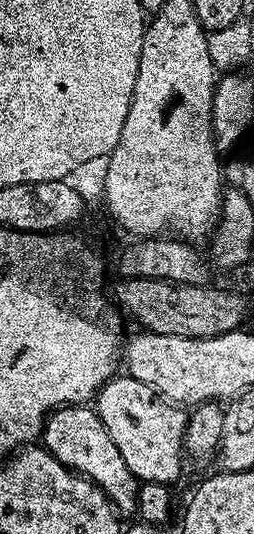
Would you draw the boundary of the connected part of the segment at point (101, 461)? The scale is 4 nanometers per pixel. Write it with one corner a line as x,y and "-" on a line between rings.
67,404
59,406
57,410
51,410
46,416
46,423
42,425
40,442
46,451
52,456
56,456
56,460
60,460
60,464
73,470
75,474
81,474
82,477
95,482
104,492
104,496
108,496
108,500
114,505
114,509
118,511
119,515
133,515
137,511
140,480
128,468
128,464
124,464
124,456
120,456
120,448
116,448
116,444
112,444
112,436
108,436
108,428
104,428
97,409
86,404

